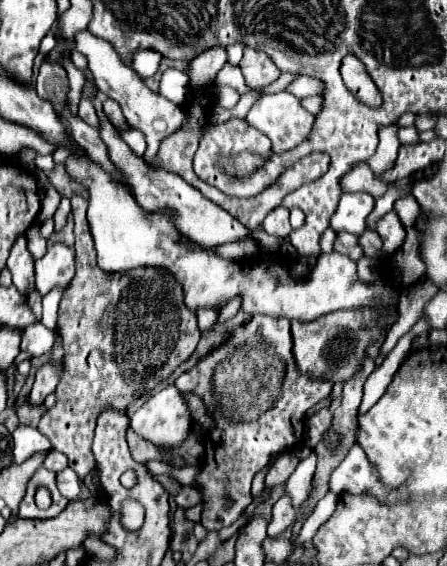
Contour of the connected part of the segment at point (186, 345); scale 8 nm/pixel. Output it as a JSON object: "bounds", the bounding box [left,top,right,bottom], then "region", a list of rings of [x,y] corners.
{"bounds":[38,193,200,485],"region":[[[78,193],[70,201],[76,235],[76,277],[64,289],[58,309],[64,371],[54,391],[56,405],[42,415],[38,431],[50,439],[52,449],[68,457],[68,467],[76,471],[84,485],[84,477],[94,471],[90,447],[100,411],[126,411],[144,389],[152,389],[158,381],[162,383],[194,353],[200,341],[200,329],[196,313],[184,305],[182,285],[168,269],[138,267],[126,273],[100,271],[86,219],[88,201]]]}

